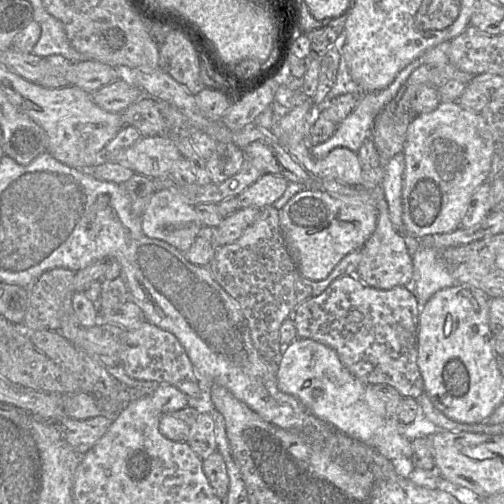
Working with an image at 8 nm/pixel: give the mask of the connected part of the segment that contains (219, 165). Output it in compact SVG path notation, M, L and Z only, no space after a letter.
M218 142L215 151L206 160L212 183L220 183L235 175L245 160L244 152L233 142Z

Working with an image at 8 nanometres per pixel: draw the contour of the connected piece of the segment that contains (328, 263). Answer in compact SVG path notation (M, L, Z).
M307 187L280 209L280 228L301 276L318 281L345 255L363 247L376 228L377 218L378 210L372 204L347 204L321 187Z

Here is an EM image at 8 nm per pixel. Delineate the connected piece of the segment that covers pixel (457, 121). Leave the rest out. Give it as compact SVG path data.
M459 101L441 102L432 112L417 115L409 124L403 153L405 170L402 189L403 224L406 232L417 237L456 230L477 188L487 181L496 142L481 113L464 108Z

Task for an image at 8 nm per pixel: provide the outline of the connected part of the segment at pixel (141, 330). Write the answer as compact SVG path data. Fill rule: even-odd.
M147 320L136 329L127 330L123 336L121 345L121 365L127 375L131 378L142 381L157 382L159 384L169 384L179 389L190 399L202 398L202 393L192 363L179 340L170 332L155 326Z

